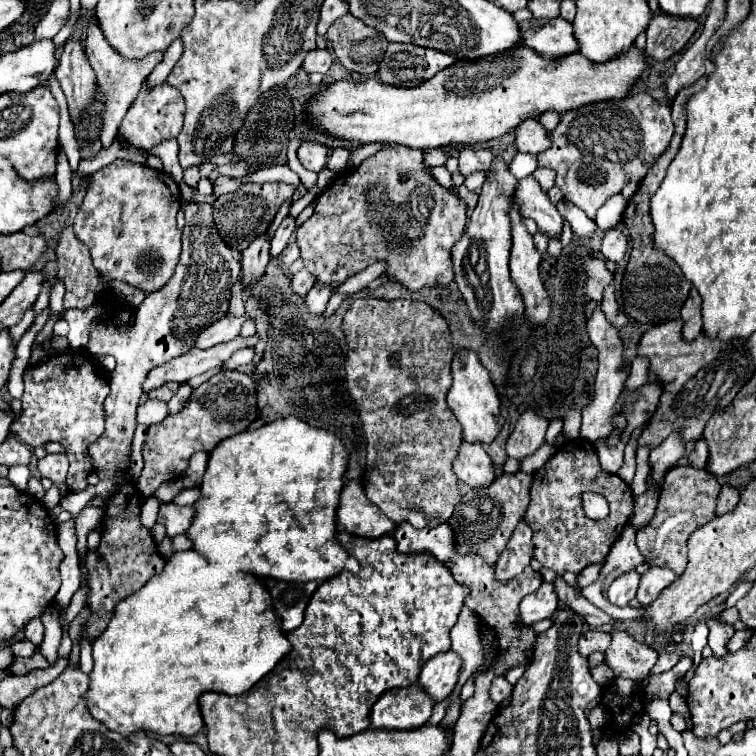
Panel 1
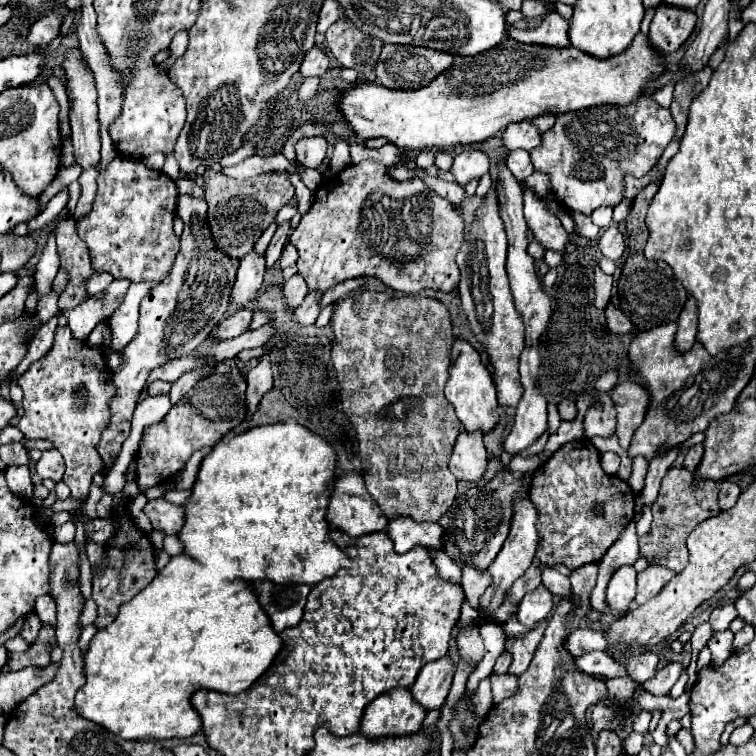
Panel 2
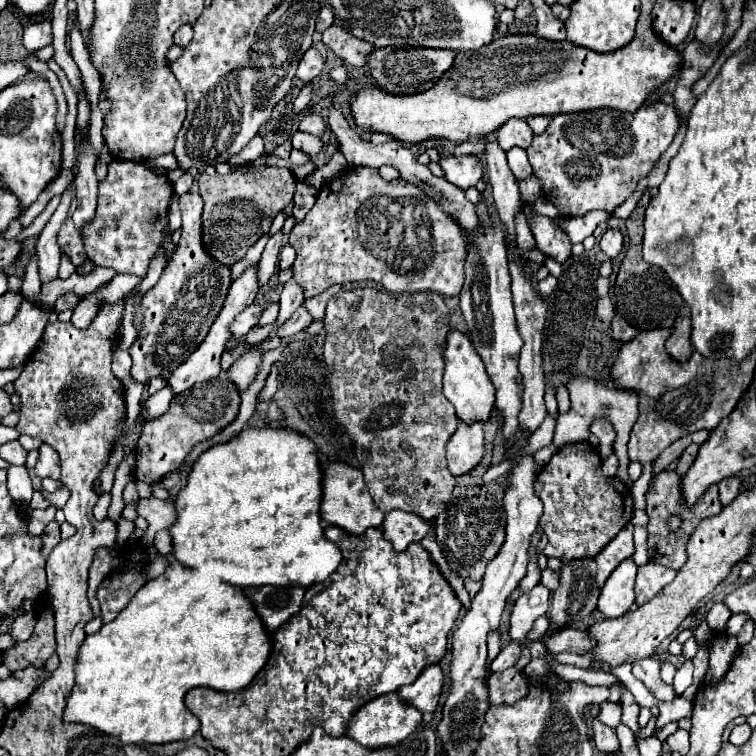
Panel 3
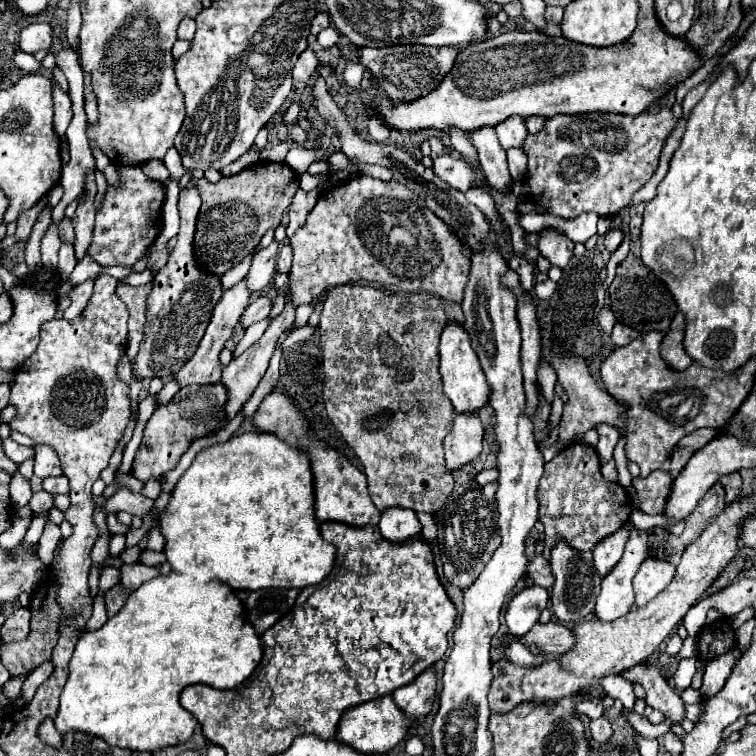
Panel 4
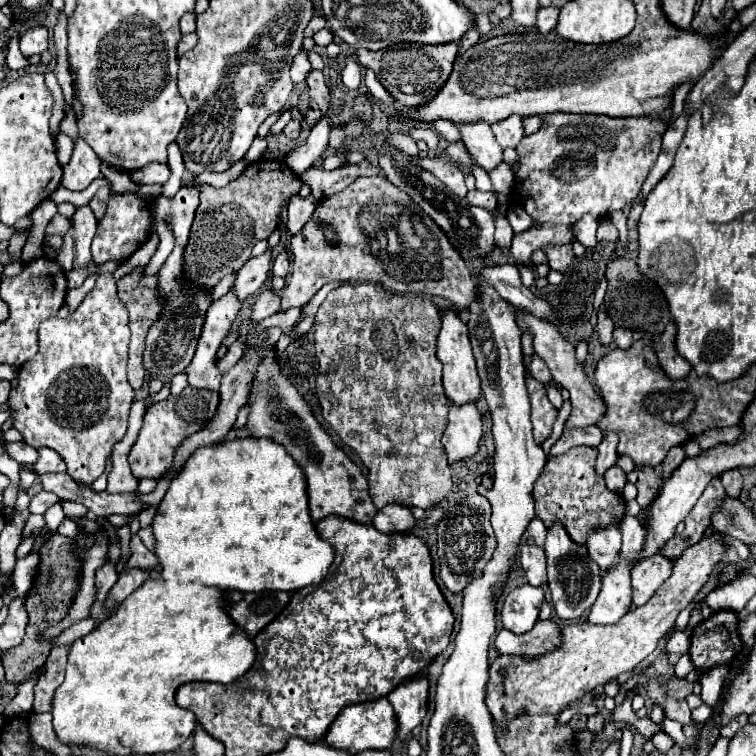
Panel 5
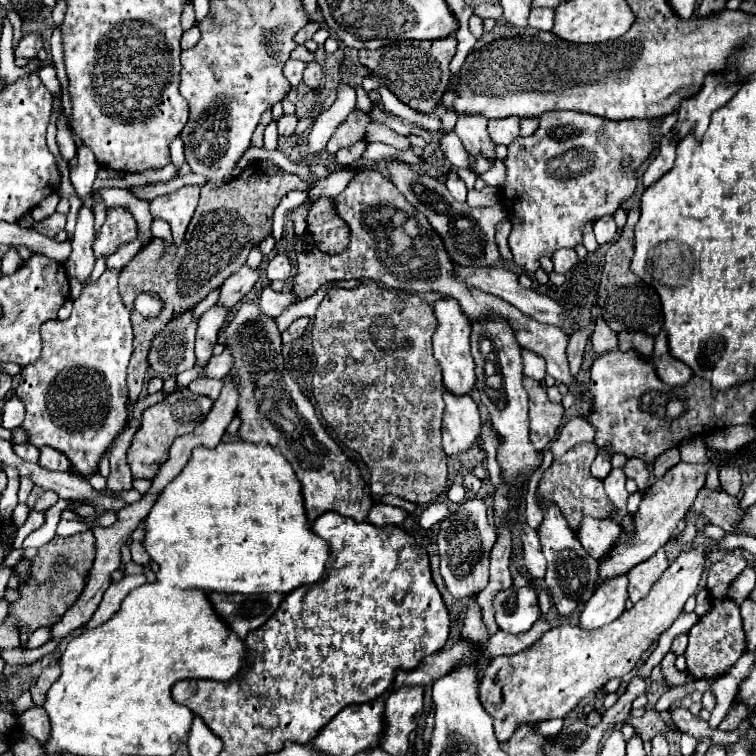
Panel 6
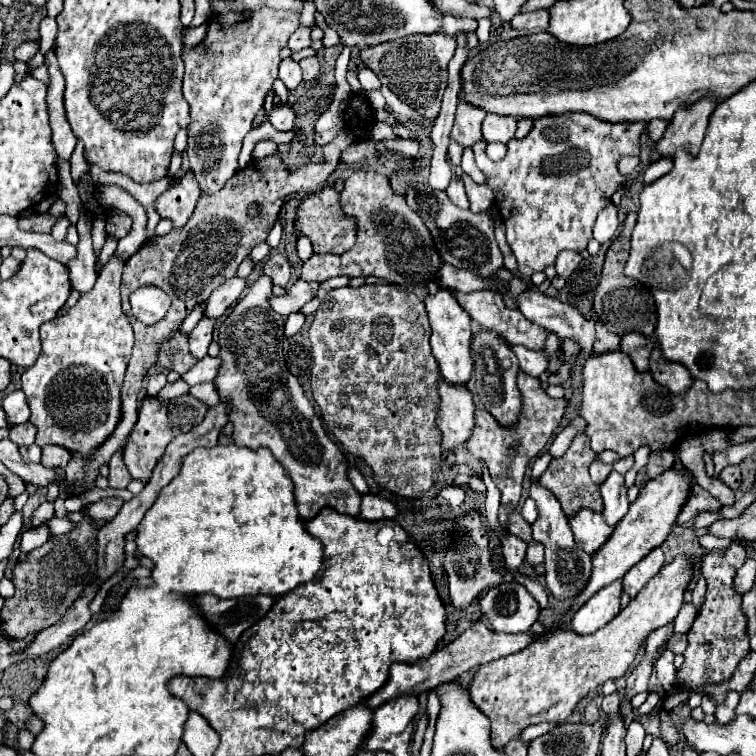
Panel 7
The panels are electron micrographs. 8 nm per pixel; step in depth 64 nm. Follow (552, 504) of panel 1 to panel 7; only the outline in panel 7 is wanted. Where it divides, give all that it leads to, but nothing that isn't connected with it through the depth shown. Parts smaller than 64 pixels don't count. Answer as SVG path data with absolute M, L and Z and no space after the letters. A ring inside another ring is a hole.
M576 434L570 448L566 450L564 456L560 458L552 458L550 466L544 470L544 474L540 476L540 484L546 486L548 490L552 490L552 494L558 498L558 502L562 504L562 510L566 514L576 512L576 508L590 508L600 512L602 510L602 496L600 496L600 488L590 480L588 474L588 466L594 460L594 452L590 450L590 440L586 434Z

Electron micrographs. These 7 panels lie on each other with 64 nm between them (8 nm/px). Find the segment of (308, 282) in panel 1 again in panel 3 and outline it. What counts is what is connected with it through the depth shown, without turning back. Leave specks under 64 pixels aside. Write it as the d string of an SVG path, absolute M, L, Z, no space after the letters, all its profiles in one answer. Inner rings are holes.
M288 280L280 294L280 314L278 314L276 324L284 324L286 320L290 320L292 314L302 306L302 302L304 302L302 288L294 280Z

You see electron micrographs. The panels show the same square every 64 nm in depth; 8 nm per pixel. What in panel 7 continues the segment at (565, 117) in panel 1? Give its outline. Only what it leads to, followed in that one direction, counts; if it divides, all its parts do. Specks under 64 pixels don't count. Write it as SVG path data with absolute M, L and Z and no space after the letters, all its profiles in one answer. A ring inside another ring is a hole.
M576 112L576 114L568 114L568 116L574 116L574 118L564 118L564 116L544 116L544 118L536 118L532 130L528 132L528 136L522 138L522 140L510 140L510 142L508 142L508 154L506 154L502 160L498 160L498 162L492 162L492 160L486 156L482 144L474 144L474 146L472 146L474 156L476 156L476 164L478 164L478 168L480 168L480 170L486 174L486 178L488 178L488 180L486 180L486 186L490 186L490 188L494 190L494 204L498 206L500 218L504 220L504 226L506 226L506 240L508 240L508 244L510 244L510 248L512 248L512 252L514 252L514 256L516 256L516 260L518 260L518 272L520 272L520 276L524 276L524 278L530 278L534 272L540 272L540 270L544 270L546 266L552 266L554 260L556 260L556 256L558 256L562 250L572 250L572 252L582 252L582 250L586 250L588 242L592 240L592 224L594 224L598 212L610 202L614 190L624 182L624 176L622 176L620 170L618 170L618 160L620 160L622 156L638 156L638 154L640 154L640 136L642 136L642 132L644 132L644 122L620 122L620 124L610 124L610 122L598 120L598 118L594 118L594 116L590 116L590 114L584 114L584 112L580 112L580 114Z

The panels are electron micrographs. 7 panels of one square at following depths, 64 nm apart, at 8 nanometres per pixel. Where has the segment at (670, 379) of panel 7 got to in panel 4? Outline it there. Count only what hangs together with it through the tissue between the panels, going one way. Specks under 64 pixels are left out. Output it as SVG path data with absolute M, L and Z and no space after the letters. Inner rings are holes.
M676 314L672 318L670 330L664 334L664 340L660 344L660 356L674 372L684 372L692 364L690 356L682 348L682 338L684 338L684 318L682 314Z

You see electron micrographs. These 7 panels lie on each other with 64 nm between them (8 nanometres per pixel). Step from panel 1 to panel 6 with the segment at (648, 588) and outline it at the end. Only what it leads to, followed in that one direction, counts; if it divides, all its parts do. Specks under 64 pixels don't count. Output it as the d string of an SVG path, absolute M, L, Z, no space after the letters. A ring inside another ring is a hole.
M660 548L654 556L650 556L648 560L640 562L638 566L634 566L626 576L628 576L628 598L632 602L638 602L640 598L644 598L648 594L648 590L652 588L652 584L660 578L660 574L668 568L668 560L664 550Z

